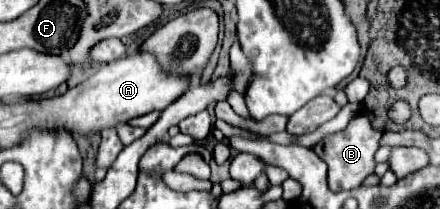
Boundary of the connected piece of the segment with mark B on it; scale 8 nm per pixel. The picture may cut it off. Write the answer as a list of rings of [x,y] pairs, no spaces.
[[[355,116],[349,126],[337,134],[323,138],[313,150],[329,166],[329,188],[331,190],[351,190],[363,184],[363,180],[375,172],[375,152],[379,150],[383,132],[375,130],[367,116]]]

